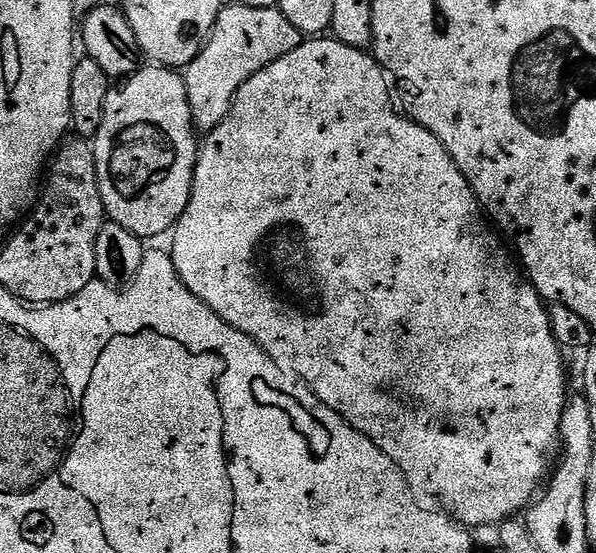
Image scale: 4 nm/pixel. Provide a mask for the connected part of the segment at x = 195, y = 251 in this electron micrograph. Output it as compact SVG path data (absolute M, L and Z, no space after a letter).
M332 37L306 38L298 47L291 49L291 53L287 53L287 57L279 57L279 61L275 61L264 67L259 73L255 73L255 77L248 79L234 95L233 104L225 120L215 130L208 132L200 144L195 173L193 174L193 192L187 201L187 209L181 214L181 220L177 222L176 227L171 232L173 264L186 289L195 293L195 297L199 297L199 301L203 301L215 313L219 313L219 317L227 327L239 329L242 335L246 335L249 340L256 343L258 348L273 360L274 364L284 364L286 368L289 366L302 379L298 380L312 391L320 403L330 407L340 419L351 424L354 431L363 433L376 447L383 449L383 453L387 453L387 457L391 457L393 464L400 469L410 488L434 495L442 503L438 504L463 527L476 529L476 527L489 527L492 523L503 522L502 524L504 524L516 516L513 515L516 511L522 510L521 512L524 512L534 502L535 492L546 482L551 471L551 460L558 454L561 417L565 412L567 402L565 363L561 360L563 349L551 333L549 307L528 278L523 277L518 264L514 260L514 264L509 260L510 252L508 250L505 252L501 248L502 240L498 238L494 228L487 222L471 185L467 185L467 177L463 177L459 165L455 165L451 153L447 153L447 149L443 149L443 145L439 141L439 137L435 137L435 133L423 129L423 125L413 122L412 119L402 114L394 104L394 108L389 104L388 82L390 83L390 80L387 78L386 72L382 71L380 63L368 50L360 51L354 47L348 47Z

